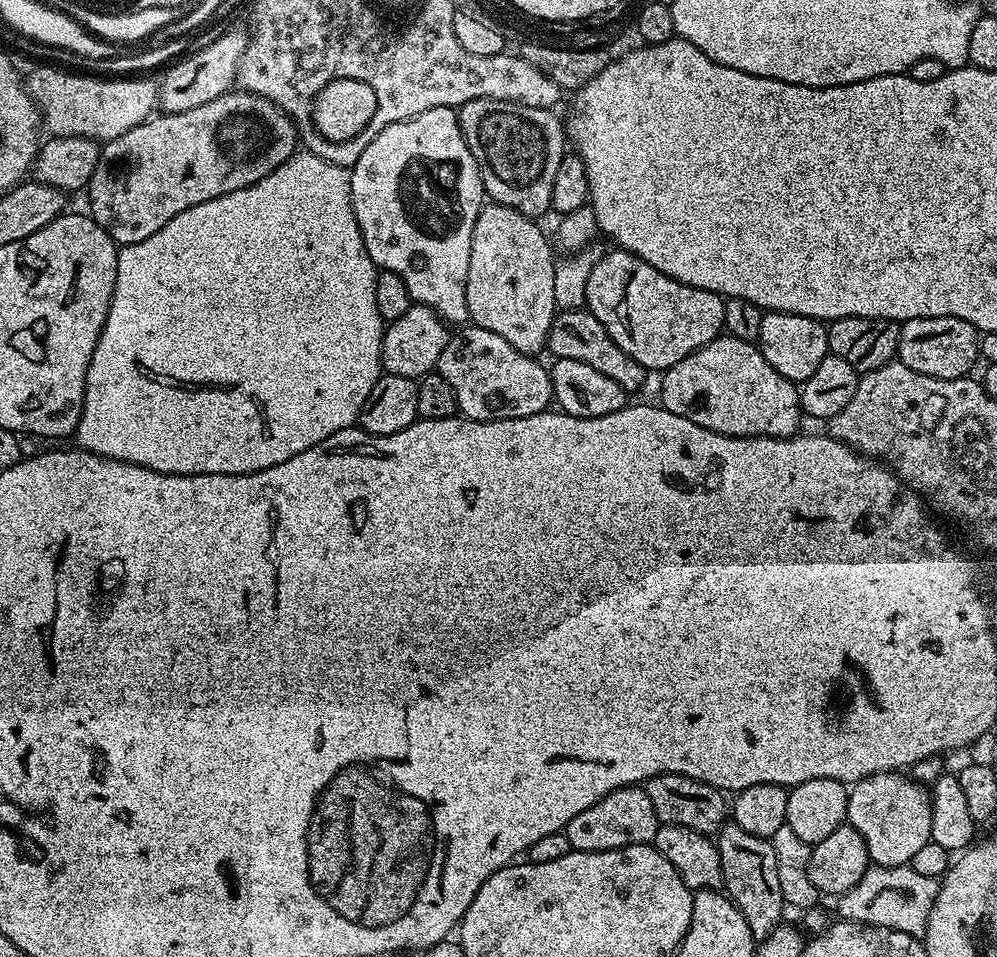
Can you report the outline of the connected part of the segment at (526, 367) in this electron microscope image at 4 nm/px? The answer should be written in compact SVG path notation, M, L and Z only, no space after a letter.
M464 326L459 329L460 336L449 335L446 350L442 350L442 358L438 371L456 395L456 406L459 415L466 420L509 420L510 418L526 418L530 414L549 411L552 399L552 377L549 369L539 363L539 359L522 354L506 342L499 334L490 334L490 330L475 326Z

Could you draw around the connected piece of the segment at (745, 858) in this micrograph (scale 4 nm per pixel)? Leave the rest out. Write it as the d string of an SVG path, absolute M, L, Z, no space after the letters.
M727 821L716 834L719 846L719 857L722 858L723 889L725 893L738 906L740 913L746 918L750 926L753 939L766 939L772 931L781 923L782 912L786 910L782 892L778 887L778 864L774 855L774 848L767 837L756 836L746 832L735 821Z

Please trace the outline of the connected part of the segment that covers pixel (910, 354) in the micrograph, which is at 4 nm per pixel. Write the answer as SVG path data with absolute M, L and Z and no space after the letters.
M914 318L900 324L896 356L899 363L910 366L910 370L918 370L918 374L943 380L962 380L971 373L968 371L975 366L976 360L981 359L980 338L981 333L970 326L970 322L962 322L962 318Z

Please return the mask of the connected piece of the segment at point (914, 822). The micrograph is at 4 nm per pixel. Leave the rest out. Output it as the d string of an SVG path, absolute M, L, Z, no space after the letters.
M899 771L879 772L873 776L868 776L865 780L858 781L857 784L851 785L848 793L848 818L847 823L854 826L854 830L858 830L858 834L862 834L862 838L866 838L866 848L868 850L869 861L877 868L893 868L894 866L902 866L903 864L911 865L914 854L921 846L926 846L932 839L932 831L930 824L932 822L932 797L929 789L924 788L916 780L911 780L908 774L901 774Z

